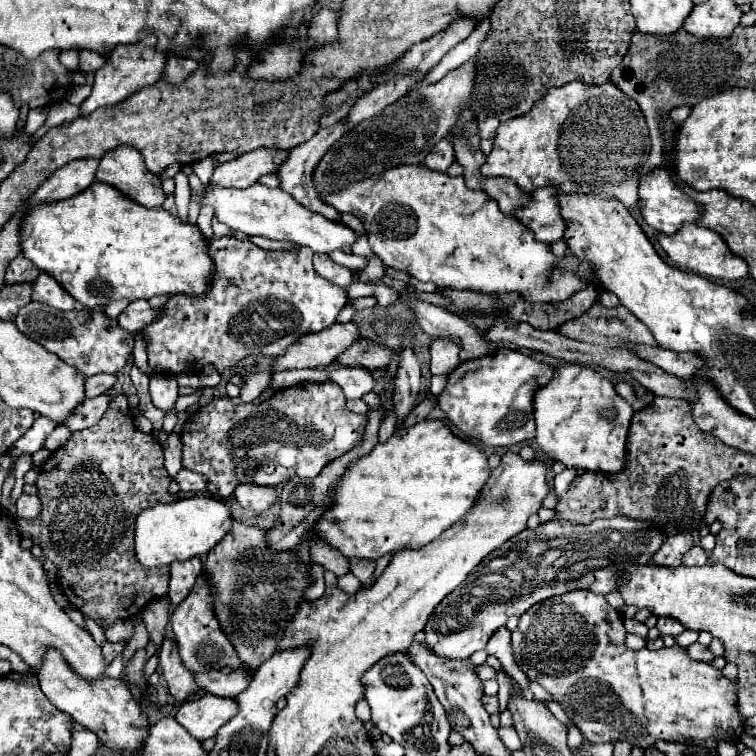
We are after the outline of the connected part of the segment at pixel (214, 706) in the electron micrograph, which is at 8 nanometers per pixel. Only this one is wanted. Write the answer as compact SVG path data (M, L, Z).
M205 693L195 701L187 701L179 707L175 719L199 741L215 737L217 731L239 713L239 705L231 697L217 697Z

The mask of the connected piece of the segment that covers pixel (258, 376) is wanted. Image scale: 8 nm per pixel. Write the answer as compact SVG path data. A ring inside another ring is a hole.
M241 371L241 375L245 377L245 385L241 389L243 403L253 403L263 393L263 389L269 387L269 383L271 383L271 373L269 371L265 371L265 373L261 373L261 371L257 371L257 373Z

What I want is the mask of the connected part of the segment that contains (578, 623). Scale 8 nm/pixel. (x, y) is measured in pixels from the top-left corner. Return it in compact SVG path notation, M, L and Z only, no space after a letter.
M577 589L531 607L519 619L517 631L513 631L513 653L521 671L545 687L553 701L565 707L567 717L585 739L583 745L627 741L633 747L647 749L659 739L669 743L689 739L709 747L715 747L717 741L739 741L739 735L745 731L745 719L737 707L737 681L727 679L711 663L691 659L677 643L659 651L629 651L625 647L625 635L623 615L607 603L605 595Z

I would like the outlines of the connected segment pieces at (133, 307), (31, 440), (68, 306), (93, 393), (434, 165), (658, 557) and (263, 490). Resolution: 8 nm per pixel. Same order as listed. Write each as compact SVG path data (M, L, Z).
M139 299L135 303L129 303L123 309L123 313L117 317L117 323L119 327L123 327L129 333L137 333L143 329L143 325L159 319L159 315L161 315L161 309L151 309L147 301Z
M37 417L33 427L13 445L11 449L11 455L17 457L17 455L23 455L23 453L35 453L43 447L47 435L55 429L57 425L51 423L51 419L43 419L43 417Z
M41 271L39 279L35 279L33 283L33 301L37 303L45 303L49 307L55 307L55 309L61 309L61 311L71 311L75 309L75 299L47 273Z
M99 373L99 375L87 377L87 383L85 383L87 397L97 397L107 393L115 381L117 381L117 375L111 375L111 373Z
M445 137L445 139L441 139L441 141L431 149L431 153L429 153L427 159L423 161L423 165L429 167L429 169L433 169L433 171L447 171L453 161L455 161L453 145L451 145L451 141Z
M679 531L671 535L663 547L653 555L653 563L657 567L679 567L685 551L693 547L693 533L691 531Z
M251 483L239 485L233 495L241 503L241 507L255 511L257 515L263 513L277 499L277 493L273 487L261 487L261 485L251 485Z

